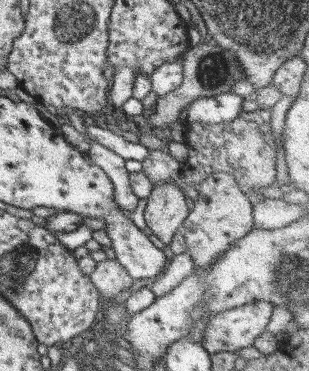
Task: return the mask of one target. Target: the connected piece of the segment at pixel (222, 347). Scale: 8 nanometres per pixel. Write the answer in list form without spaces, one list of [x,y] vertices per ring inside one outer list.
[[[255,299],[255,302],[246,302],[241,306],[214,314],[203,330],[200,345],[209,354],[239,351],[239,349],[251,347],[255,338],[265,331],[271,310],[270,302]]]

